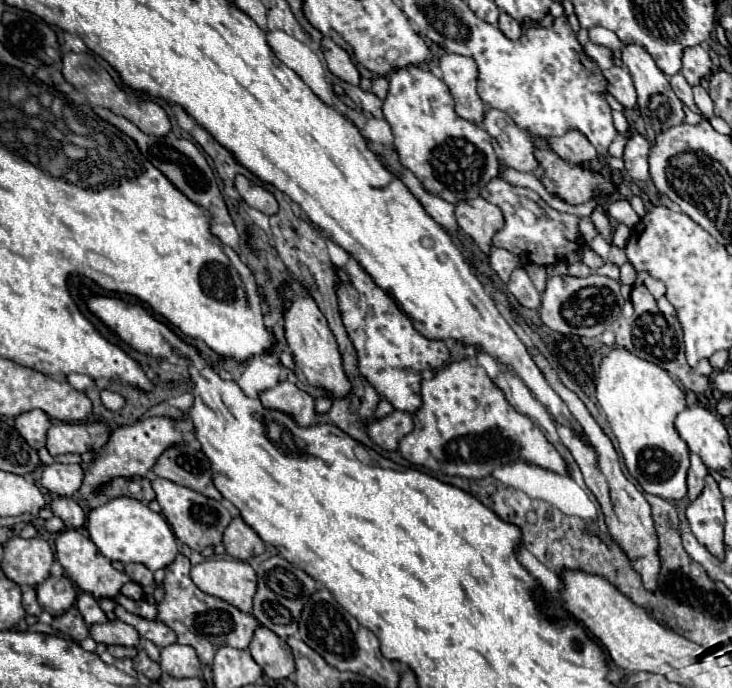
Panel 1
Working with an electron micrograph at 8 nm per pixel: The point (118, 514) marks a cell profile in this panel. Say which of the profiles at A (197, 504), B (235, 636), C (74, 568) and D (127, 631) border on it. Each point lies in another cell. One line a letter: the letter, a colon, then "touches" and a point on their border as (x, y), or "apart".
A: touches (169, 525)
B: touches (172, 561)
C: touches (97, 546)
D: apart

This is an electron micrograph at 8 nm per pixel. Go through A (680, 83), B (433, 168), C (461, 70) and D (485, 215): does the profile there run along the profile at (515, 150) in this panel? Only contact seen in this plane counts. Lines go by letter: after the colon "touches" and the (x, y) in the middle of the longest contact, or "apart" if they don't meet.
A: apart
B: touches (492, 145)
C: touches (484, 115)
D: apart

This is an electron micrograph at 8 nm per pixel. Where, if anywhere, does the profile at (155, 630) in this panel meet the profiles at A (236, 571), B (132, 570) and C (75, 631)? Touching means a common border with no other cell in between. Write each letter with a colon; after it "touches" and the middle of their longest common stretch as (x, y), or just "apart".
A: apart
B: apart
C: apart

